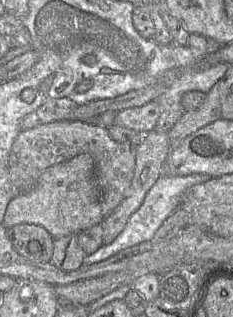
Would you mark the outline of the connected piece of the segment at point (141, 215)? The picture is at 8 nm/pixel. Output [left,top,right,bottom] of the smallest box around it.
[84,174,210,264]

